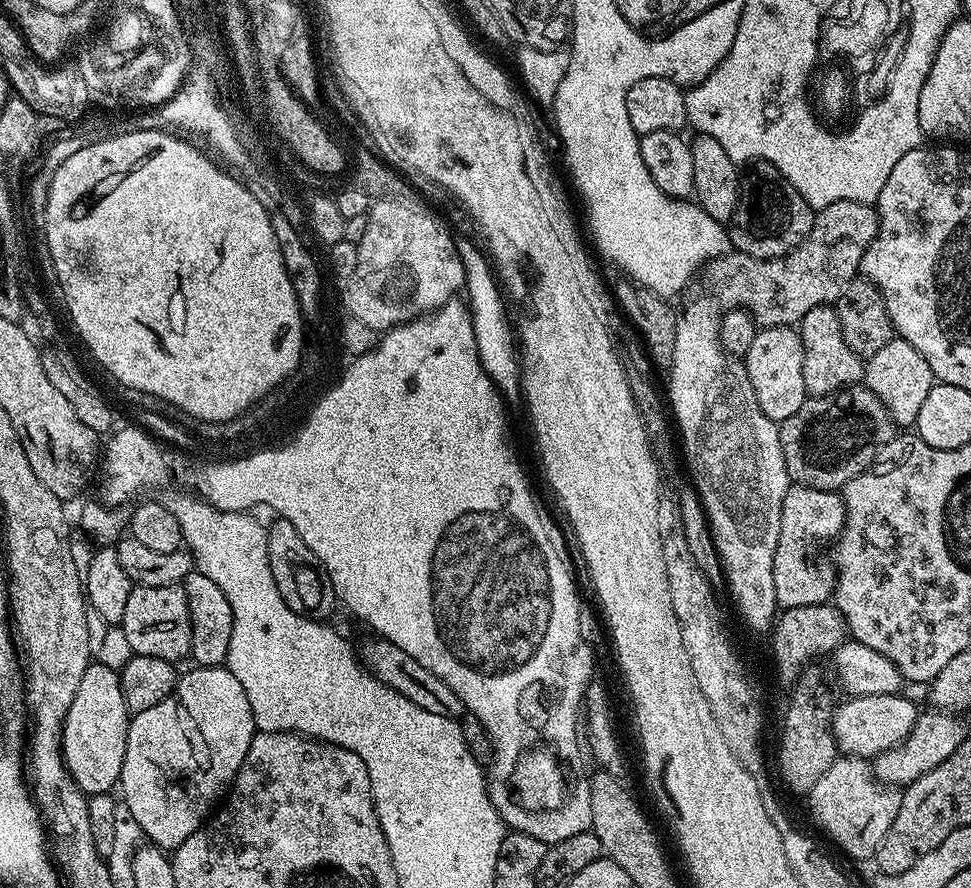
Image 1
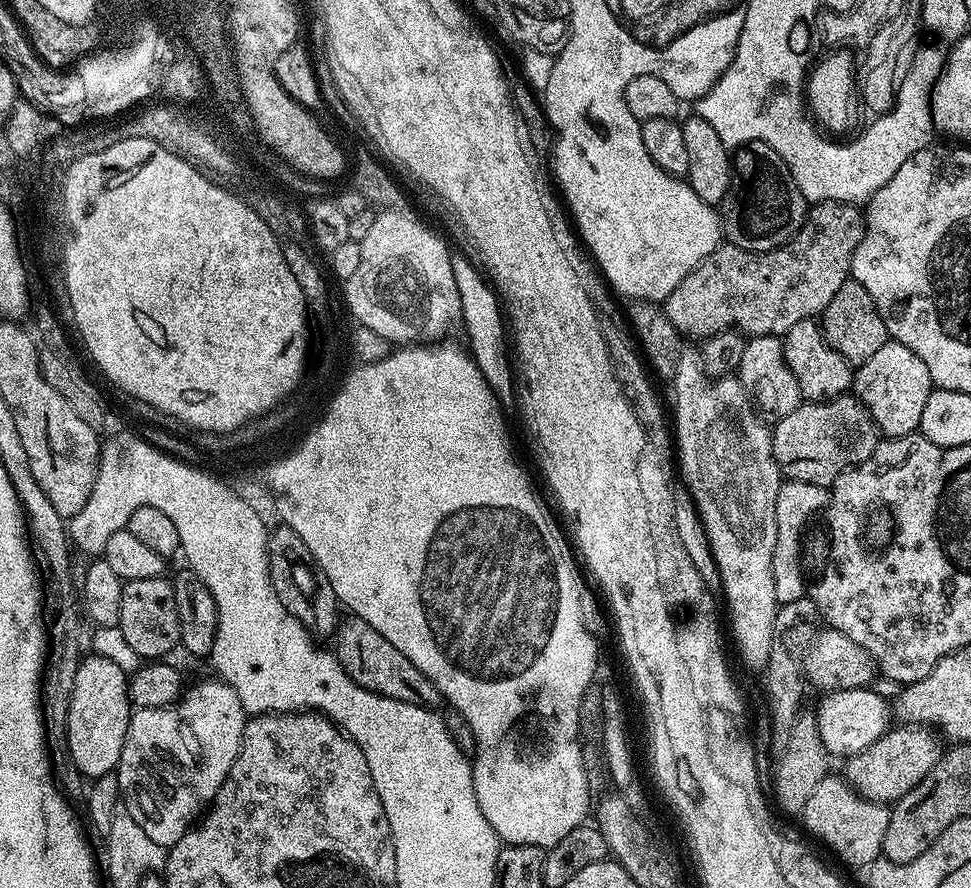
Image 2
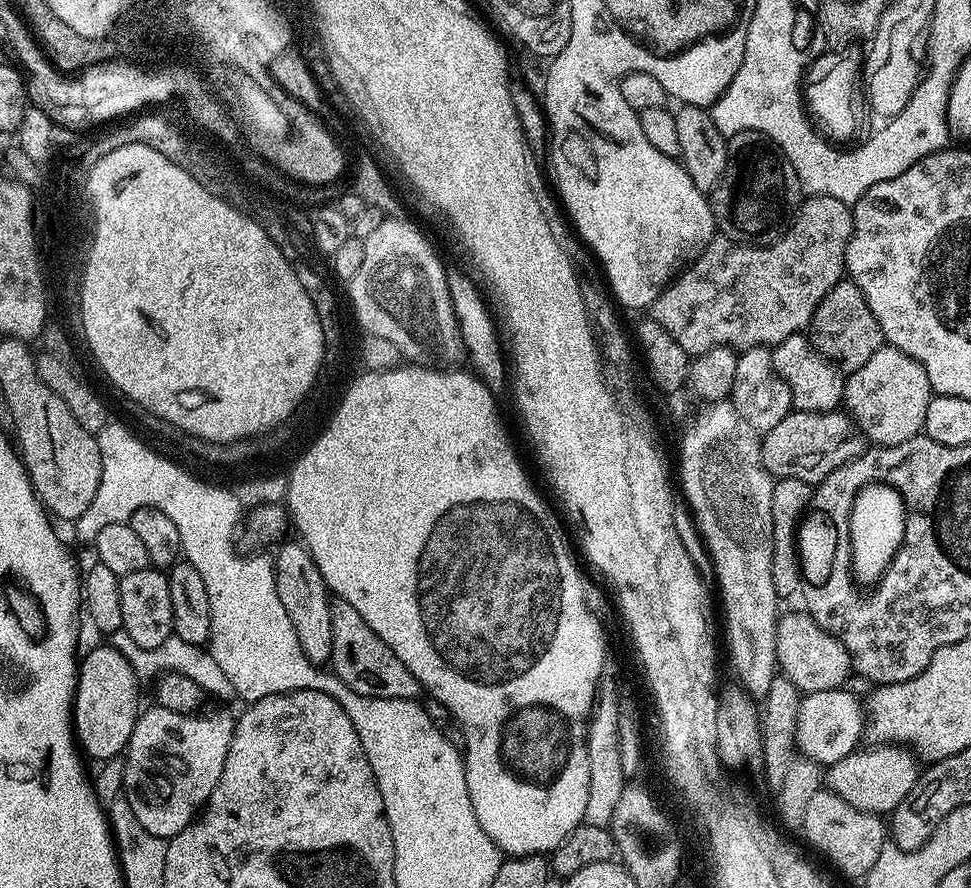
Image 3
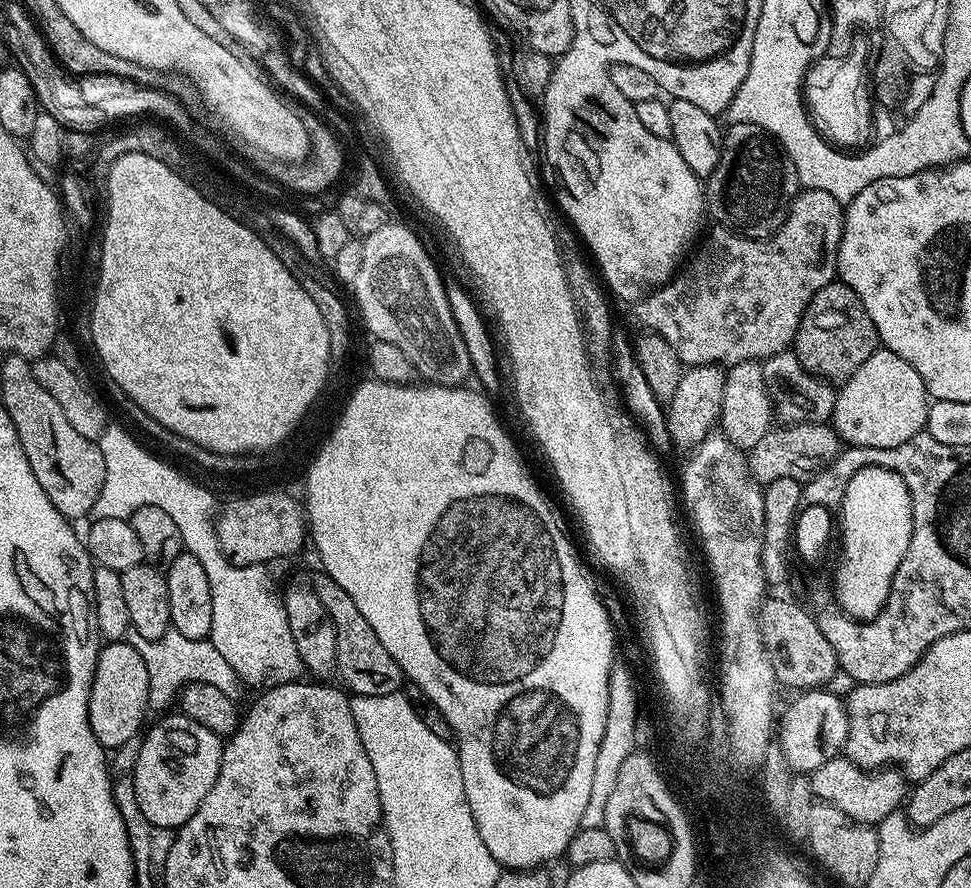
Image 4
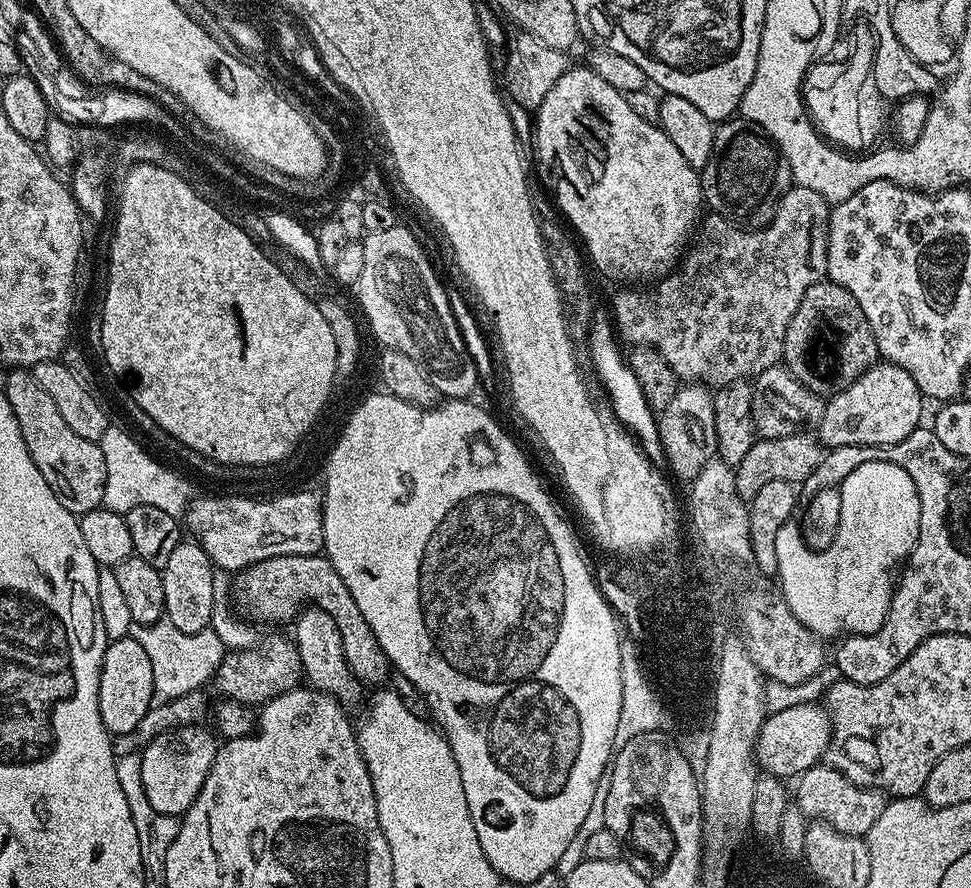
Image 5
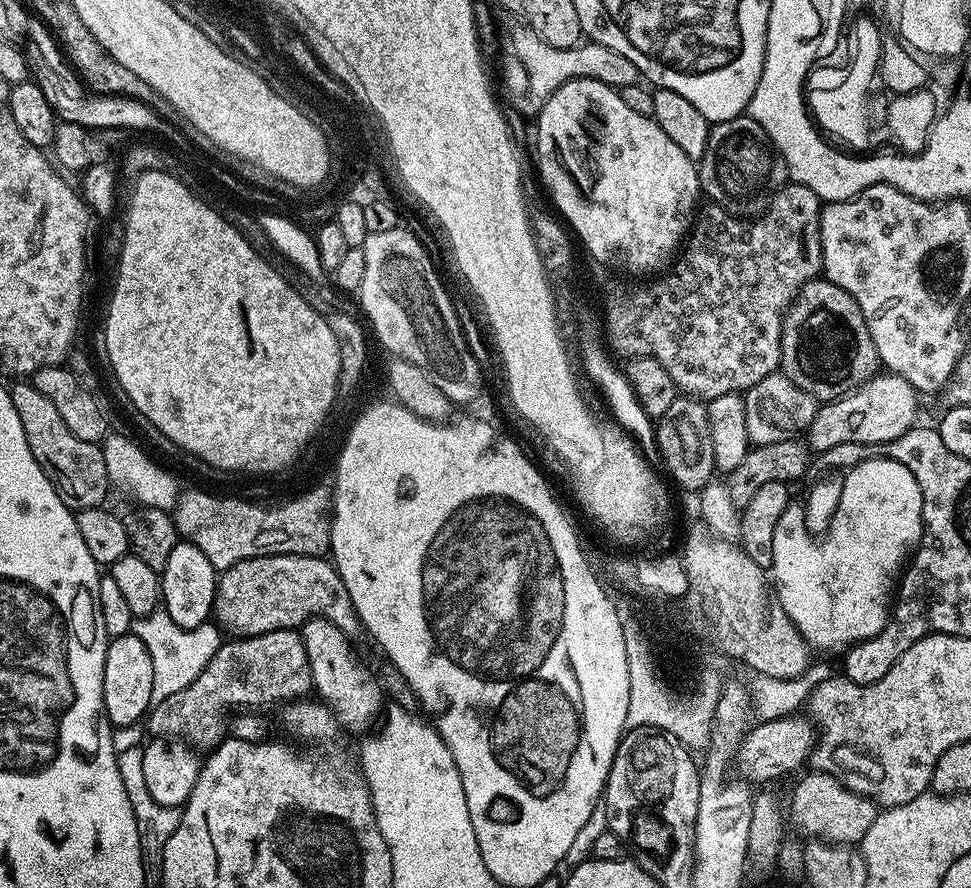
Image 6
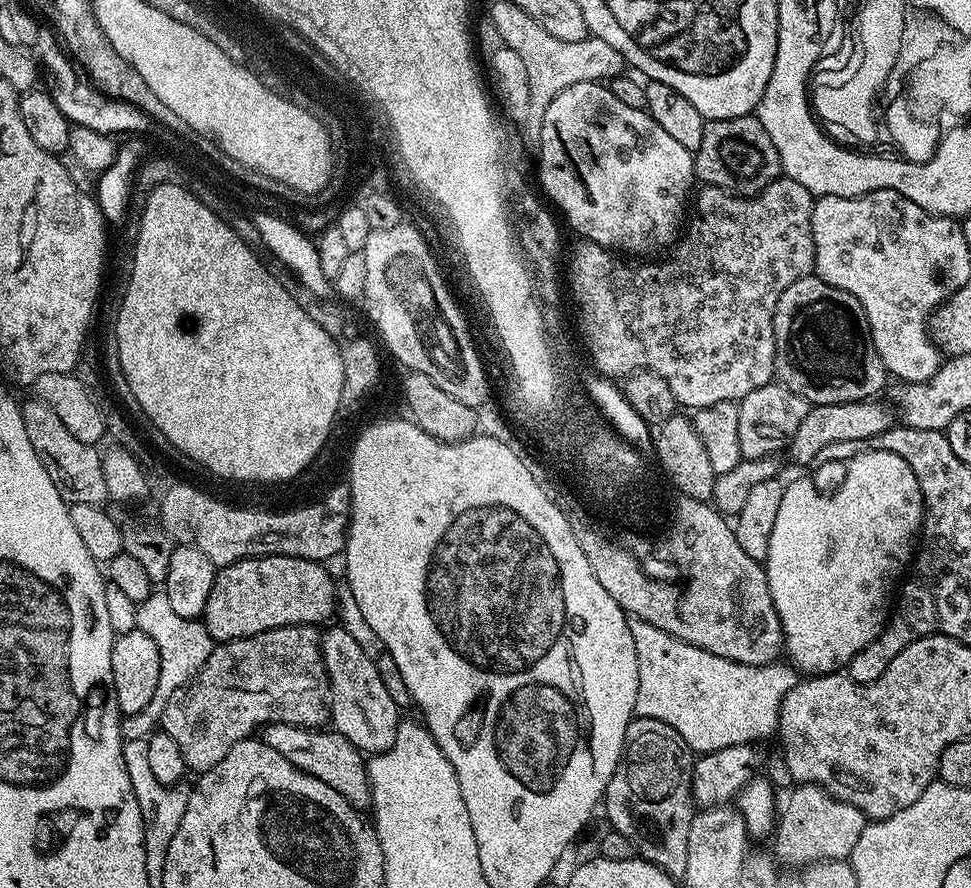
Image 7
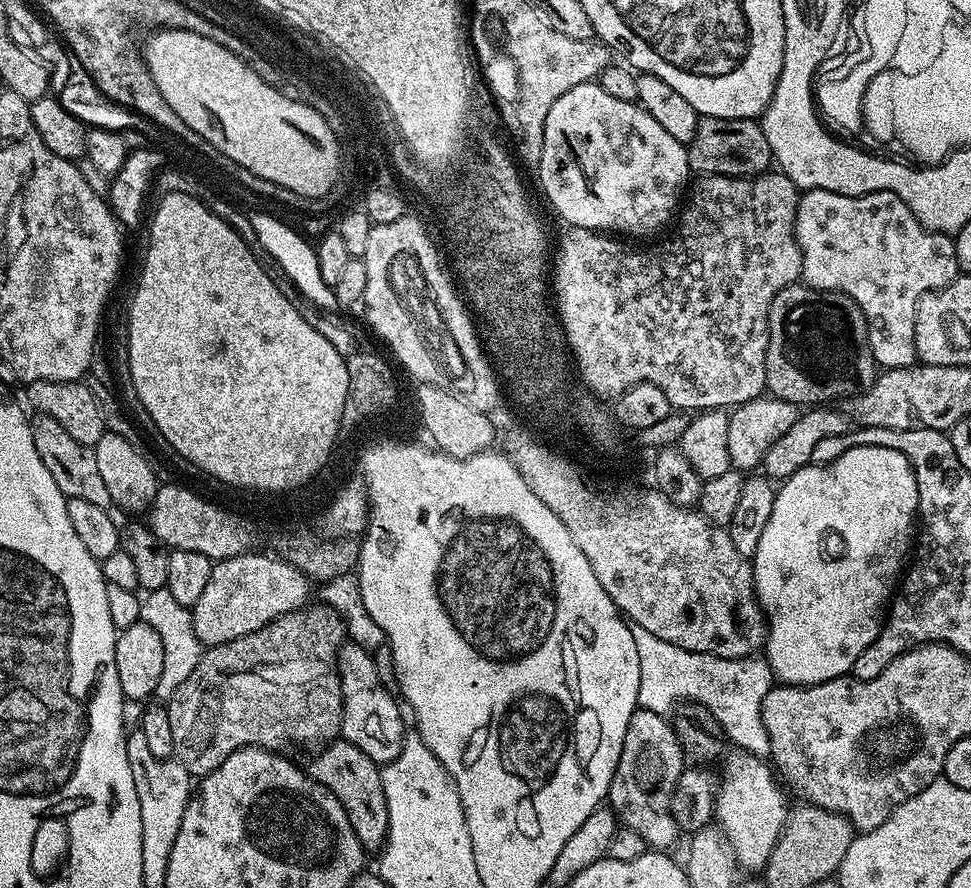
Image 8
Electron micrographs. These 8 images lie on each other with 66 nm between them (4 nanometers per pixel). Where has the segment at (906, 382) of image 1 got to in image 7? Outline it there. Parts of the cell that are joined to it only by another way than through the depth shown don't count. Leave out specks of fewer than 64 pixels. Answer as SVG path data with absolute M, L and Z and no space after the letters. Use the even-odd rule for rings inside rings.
M879 399L859 400L858 402L846 402L845 404L818 404L809 407L802 426L794 430L791 440L786 445L786 452L792 455L796 464L808 464L819 461L822 450L833 442L854 442L874 438L882 434L887 428L893 427L893 409L887 403L879 404ZM888 408L889 409L888 409ZM892 411L892 412L891 412Z

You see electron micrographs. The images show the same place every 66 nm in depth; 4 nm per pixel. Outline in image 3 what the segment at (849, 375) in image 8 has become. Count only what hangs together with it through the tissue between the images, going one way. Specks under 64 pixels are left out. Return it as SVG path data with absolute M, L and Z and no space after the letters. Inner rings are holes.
M841 278L828 291L826 298L818 302L816 312L812 315L810 339L812 345L830 363L848 374L858 370L858 366L866 366L870 354L874 354L874 350L878 350L885 343L882 330L878 326L878 318L874 318L862 290L858 290L854 281L847 278Z

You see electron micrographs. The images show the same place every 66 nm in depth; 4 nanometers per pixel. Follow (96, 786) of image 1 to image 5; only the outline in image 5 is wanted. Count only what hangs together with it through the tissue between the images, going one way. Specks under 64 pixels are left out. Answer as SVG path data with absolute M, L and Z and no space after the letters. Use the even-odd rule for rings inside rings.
M131 634L111 641L102 658L98 686L98 710L108 733L112 736L131 736L138 722L142 722L142 718L146 718L146 714L153 708L153 694L154 666L150 666L150 658L146 655L146 650L142 650L142 642L138 642Z

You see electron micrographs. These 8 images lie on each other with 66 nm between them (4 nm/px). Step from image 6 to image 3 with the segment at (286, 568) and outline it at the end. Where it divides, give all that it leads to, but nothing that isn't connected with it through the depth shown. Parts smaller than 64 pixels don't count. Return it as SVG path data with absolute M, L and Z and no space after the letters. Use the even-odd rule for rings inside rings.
M339 598L333 599L330 606L330 626L334 626L331 671L336 673L337 678L347 688L354 690L354 694L362 694L366 698L398 698L399 700L416 700L421 695L422 689L418 678L414 678L414 674L406 670L402 658L398 658L394 650L390 650L390 646L386 646L386 642L382 642L382 638L378 638L378 634L374 634L370 626L366 626L366 618L362 618L362 614L358 614L358 610L350 606L350 602Z

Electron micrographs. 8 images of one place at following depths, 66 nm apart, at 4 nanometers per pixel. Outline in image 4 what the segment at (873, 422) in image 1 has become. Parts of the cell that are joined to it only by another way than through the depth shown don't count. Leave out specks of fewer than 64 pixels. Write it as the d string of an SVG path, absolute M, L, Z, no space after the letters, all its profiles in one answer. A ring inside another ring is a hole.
M831 423L773 426L759 440L758 446L754 446L747 453L748 469L756 483L761 486L766 486L778 478L794 478L803 482L830 466L830 462L834 462L841 450L841 438L832 429Z

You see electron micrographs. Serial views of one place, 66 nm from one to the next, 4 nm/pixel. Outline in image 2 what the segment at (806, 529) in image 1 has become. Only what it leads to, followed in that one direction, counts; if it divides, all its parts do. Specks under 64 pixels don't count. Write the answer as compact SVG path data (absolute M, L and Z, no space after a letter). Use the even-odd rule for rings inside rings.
M785 479L778 490L778 502L774 505L776 523L776 549L774 550L774 594L777 605L805 599L804 564L800 561L800 547L804 544L804 527L828 507L830 492L825 485L814 482L798 482Z

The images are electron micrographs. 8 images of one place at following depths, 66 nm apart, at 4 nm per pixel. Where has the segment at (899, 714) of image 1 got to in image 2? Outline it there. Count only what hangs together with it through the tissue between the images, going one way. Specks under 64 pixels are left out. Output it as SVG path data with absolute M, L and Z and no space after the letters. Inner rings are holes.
M867 687L829 692L823 697L824 701L814 708L816 732L820 735L829 757L856 756L866 750L866 746L878 742L878 738L882 738L885 732L889 731L894 720L889 701L887 704L878 693L872 691L871 687Z

